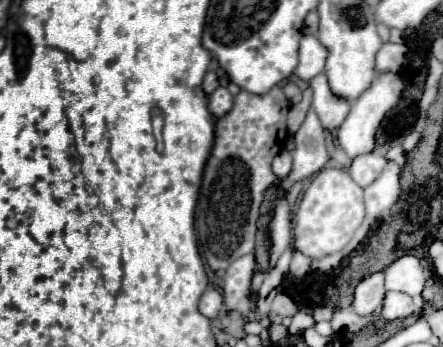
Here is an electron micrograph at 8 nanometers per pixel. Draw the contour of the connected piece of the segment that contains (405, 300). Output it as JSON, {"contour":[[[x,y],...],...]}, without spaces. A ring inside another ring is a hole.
{"contour":[[[387,293],[385,295],[385,307],[383,307],[383,317],[387,321],[393,321],[397,317],[411,317],[413,311],[413,303],[409,295],[403,293]]]}

